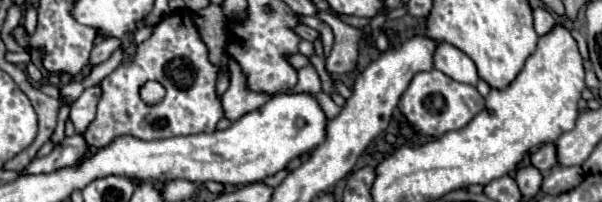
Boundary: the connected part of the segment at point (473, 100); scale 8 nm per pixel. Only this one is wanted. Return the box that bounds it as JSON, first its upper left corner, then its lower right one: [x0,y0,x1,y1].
[398,69,486,137]

